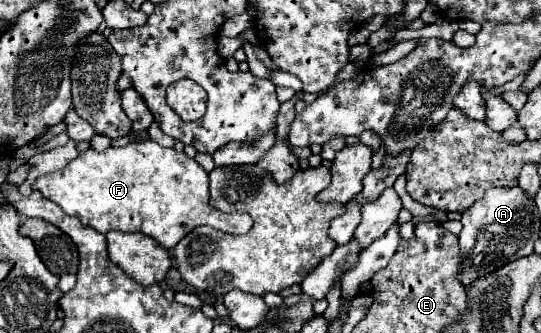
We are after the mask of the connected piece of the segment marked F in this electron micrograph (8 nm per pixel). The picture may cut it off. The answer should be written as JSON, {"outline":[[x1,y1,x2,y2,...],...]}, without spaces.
{"outline":[[141,139,125,147,109,147,105,151,89,149,85,153,79,153,61,171,37,177,33,189,41,191,45,199,57,203,67,215,77,217,83,225,93,227,99,233,107,233,113,229,139,231,159,241,165,249,175,247,197,225,209,225,231,235,241,235,251,229,249,213,223,213,209,205,209,177,207,171,193,157,187,157,185,153,169,147,161,147,153,139]]}

